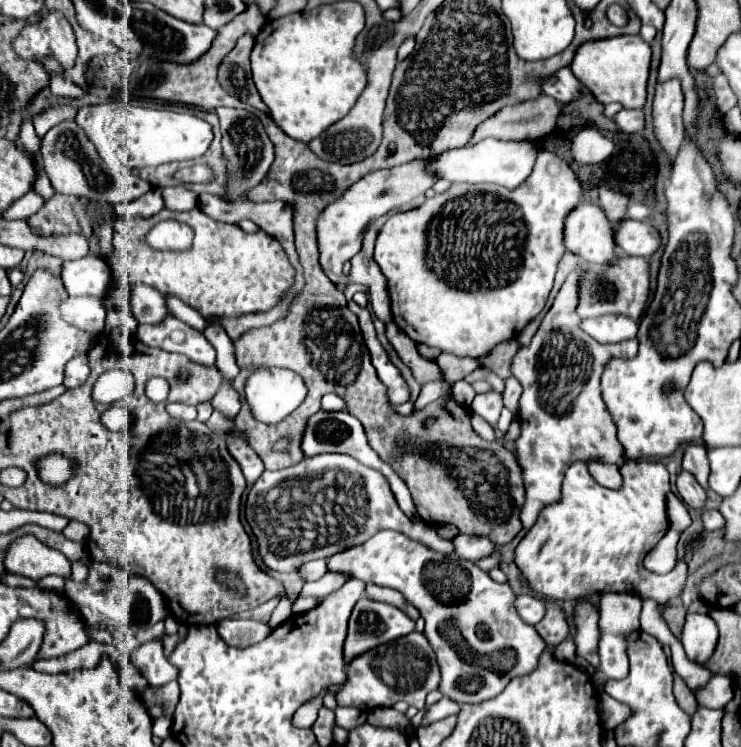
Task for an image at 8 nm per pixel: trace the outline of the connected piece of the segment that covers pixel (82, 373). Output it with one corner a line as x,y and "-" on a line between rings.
86,354
73,357
65,366
65,388
77,388
89,378
88,358

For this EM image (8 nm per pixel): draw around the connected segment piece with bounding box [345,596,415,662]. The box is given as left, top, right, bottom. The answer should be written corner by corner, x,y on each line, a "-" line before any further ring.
363,596
355,604
355,608
351,612
351,618
349,618
349,632
347,632
347,640
345,640
345,662
355,658
355,654
361,654
363,650
371,650
379,644
401,638
401,636
405,636
413,630
415,630
415,622
403,610
399,610
391,604
377,602
377,600
371,600
371,598

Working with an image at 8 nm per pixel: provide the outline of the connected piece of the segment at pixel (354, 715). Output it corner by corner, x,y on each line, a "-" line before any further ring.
341,706
335,708
335,724
345,730
351,730
351,728
363,724
365,720
367,720
367,714
357,708
341,708

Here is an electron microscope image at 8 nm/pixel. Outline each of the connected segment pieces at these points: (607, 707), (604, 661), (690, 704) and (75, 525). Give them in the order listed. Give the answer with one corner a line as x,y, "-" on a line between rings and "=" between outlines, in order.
601,692
599,696
599,706
601,706
601,722
609,730
615,730
621,722
625,722
631,716
631,708
627,708
621,702
615,702
605,692
=
605,594
601,596
601,614
599,614
599,666
593,672
593,682
597,688
605,688
607,680
623,680
629,672
627,660
627,636
633,630
639,630
639,612
641,602
635,594
=
673,674
673,678
673,694
675,694
675,698
677,698
677,704
679,704
689,716
693,716
695,710
697,710
697,702
695,702
693,692
687,688
687,684
685,684
683,678
679,678
677,674
=
73,520
73,522
63,530
63,536
69,538
69,540
75,540
75,542
83,542
83,540
87,540
87,536
89,536
89,528
87,528
87,524

